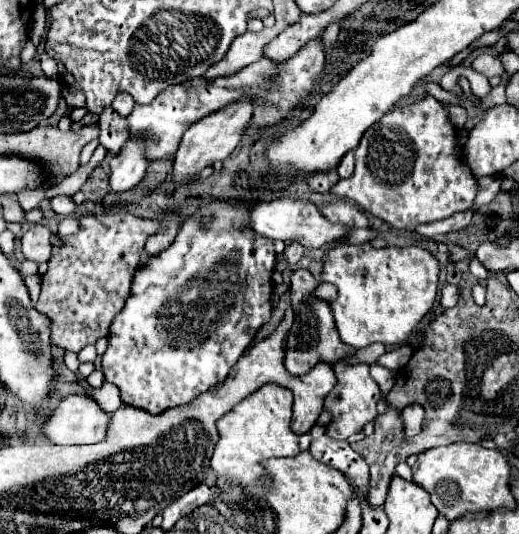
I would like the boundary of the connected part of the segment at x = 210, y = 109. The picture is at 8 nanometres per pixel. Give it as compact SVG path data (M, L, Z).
M315 37L311 39L299 53L289 57L283 63L269 61L267 57L261 57L259 61L243 67L241 71L225 77L215 77L215 79L205 79L205 77L195 77L179 85L171 85L165 91L161 91L155 101L147 105L135 105L131 115L127 117L129 121L129 135L137 137L137 133L145 133L143 143L147 151L147 161L159 161L175 155L175 149L183 137L183 133L197 123L199 119L235 103L241 99L249 99L255 105L253 117L249 121L249 127L261 129L269 125L281 123L289 111L293 111L309 93L311 87L317 79L323 77L325 71L325 53L323 53L323 39Z

